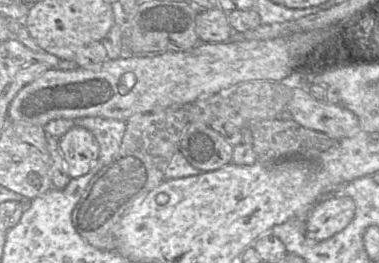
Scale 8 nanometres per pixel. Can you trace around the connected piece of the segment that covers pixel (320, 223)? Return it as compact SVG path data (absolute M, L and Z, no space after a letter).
M329 195L321 198L305 219L309 239L323 241L341 232L353 220L355 202L346 195Z

